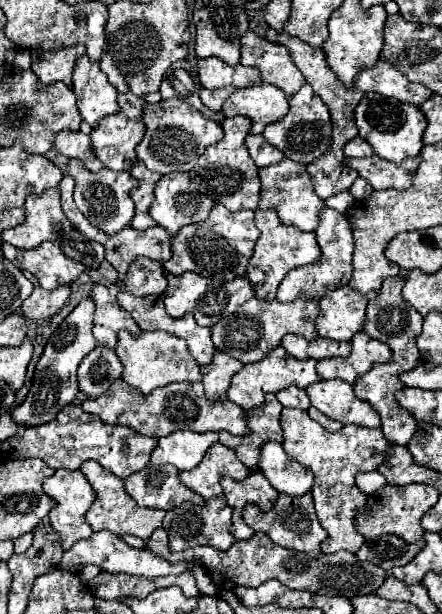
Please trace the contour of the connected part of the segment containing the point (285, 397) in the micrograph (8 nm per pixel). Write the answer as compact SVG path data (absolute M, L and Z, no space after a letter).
M289 386L289 388L279 390L277 392L277 400L283 406L287 406L287 408L303 408L303 410L307 410L311 406L305 390L303 388L297 388L297 386Z

